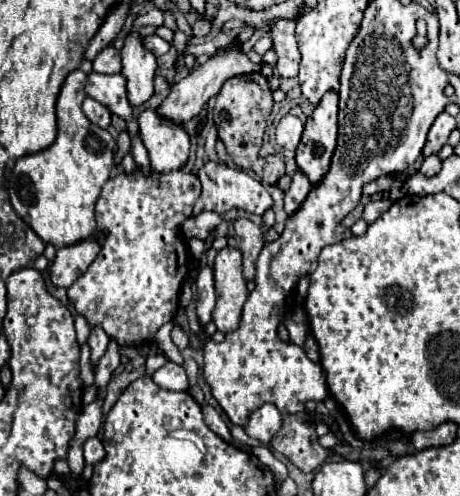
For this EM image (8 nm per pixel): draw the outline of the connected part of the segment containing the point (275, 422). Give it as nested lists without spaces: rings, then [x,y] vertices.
[[[263,403],[259,409],[251,411],[245,423],[245,433],[261,443],[269,443],[279,429],[281,429],[281,413],[271,403]]]

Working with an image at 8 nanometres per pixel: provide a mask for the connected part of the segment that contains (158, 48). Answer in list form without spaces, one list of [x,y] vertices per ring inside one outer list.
[[[151,35],[151,37],[145,37],[145,47],[149,47],[149,51],[153,51],[157,57],[161,57],[171,49],[171,43],[167,43],[165,39],[161,39],[157,35]]]

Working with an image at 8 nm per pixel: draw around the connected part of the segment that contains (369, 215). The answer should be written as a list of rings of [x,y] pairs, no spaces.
[[[379,199],[379,201],[371,201],[365,205],[365,211],[363,211],[363,219],[365,223],[373,223],[381,213],[385,213],[393,203],[389,199]]]

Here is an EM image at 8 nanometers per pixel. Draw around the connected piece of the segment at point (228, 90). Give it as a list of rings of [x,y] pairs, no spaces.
[[[247,73],[247,75],[231,77],[223,83],[221,91],[217,93],[213,119],[215,119],[219,139],[223,141],[227,155],[233,159],[233,163],[239,169],[255,171],[255,167],[251,167],[249,161],[255,155],[259,161],[259,149],[261,149],[263,131],[265,131],[265,123],[267,123],[267,117],[271,113],[271,107],[273,107],[271,89],[267,85],[267,79],[261,73]]]

